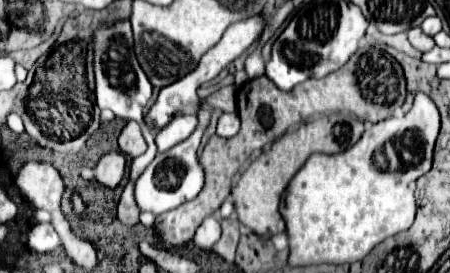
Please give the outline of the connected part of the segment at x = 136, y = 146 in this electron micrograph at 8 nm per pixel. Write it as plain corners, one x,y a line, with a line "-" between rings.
129,120
119,136
119,148
123,154
129,154
131,158
137,158
141,156
145,150
147,150
147,142
143,138
143,132
141,132
141,126
133,120

